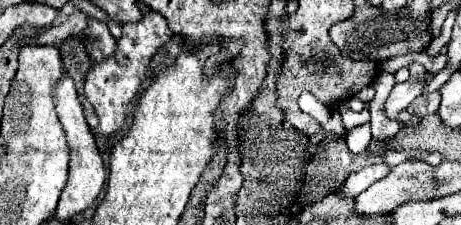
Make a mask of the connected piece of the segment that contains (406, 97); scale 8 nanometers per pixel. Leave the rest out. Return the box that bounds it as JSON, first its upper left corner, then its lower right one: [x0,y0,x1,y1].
[385,80,425,120]

